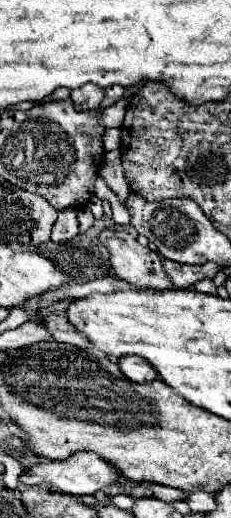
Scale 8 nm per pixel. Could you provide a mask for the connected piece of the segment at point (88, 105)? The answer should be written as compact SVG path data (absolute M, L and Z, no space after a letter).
M82 85L82 87L70 91L70 99L72 99L76 111L98 109L102 97L104 97L104 91L98 89L98 85Z

